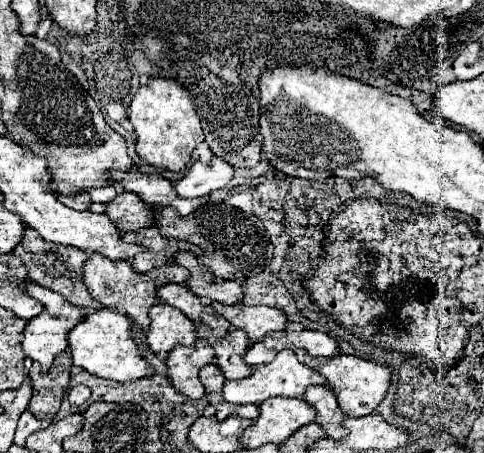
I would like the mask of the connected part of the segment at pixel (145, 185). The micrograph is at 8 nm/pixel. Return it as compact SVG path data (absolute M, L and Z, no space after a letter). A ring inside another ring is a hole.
M110 172L118 190L138 194L146 204L174 206L180 216L188 216L198 210L202 204L210 202L210 196L202 198L180 198L174 194L174 182L166 180L160 174L142 174L142 172Z

